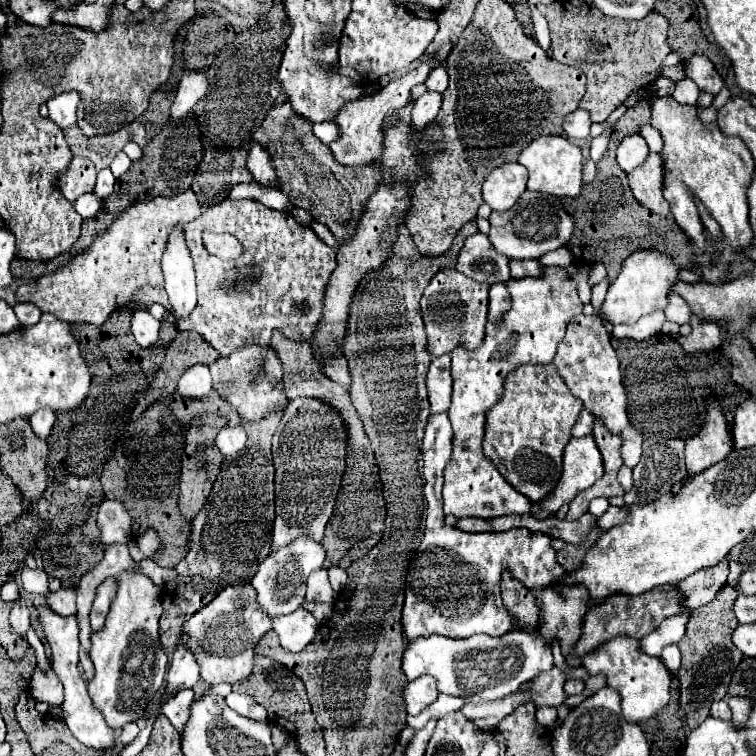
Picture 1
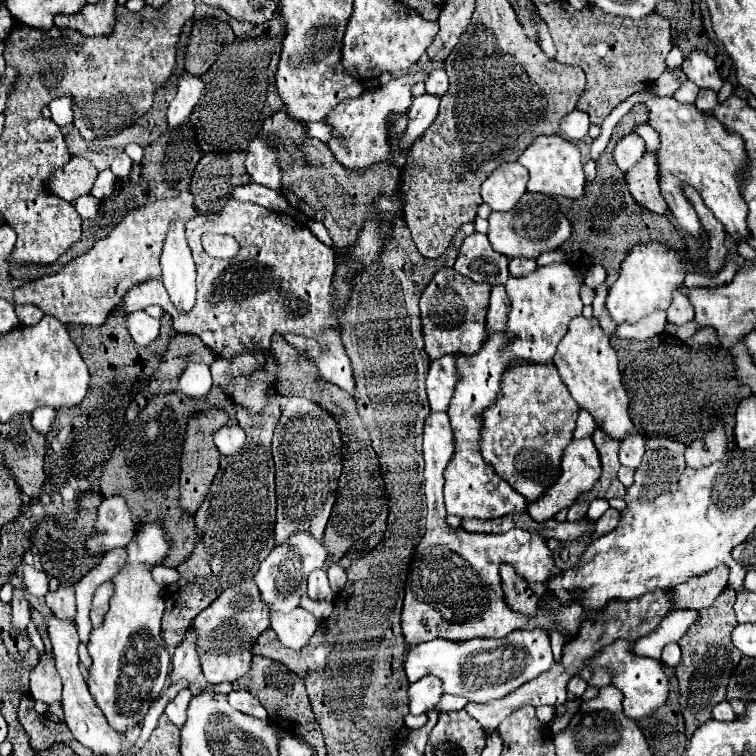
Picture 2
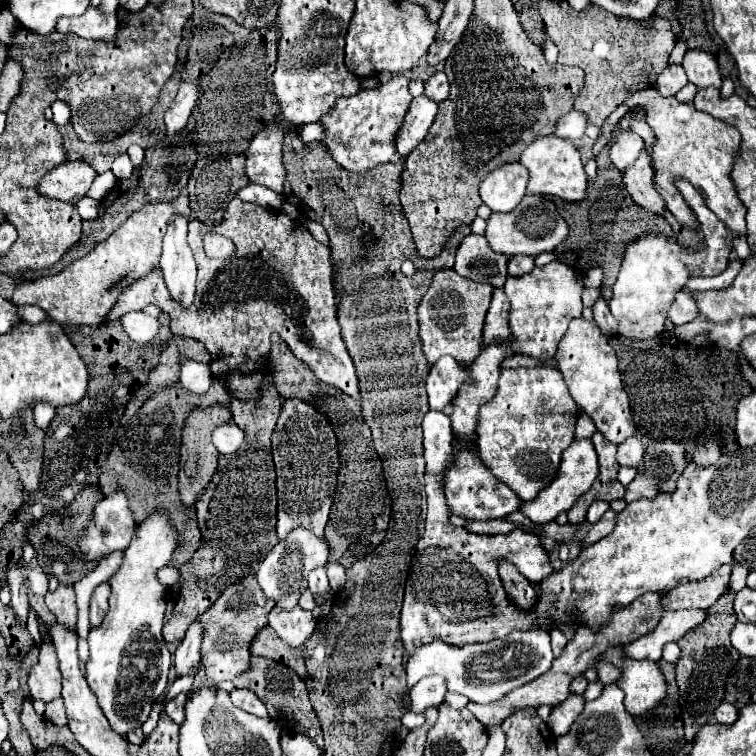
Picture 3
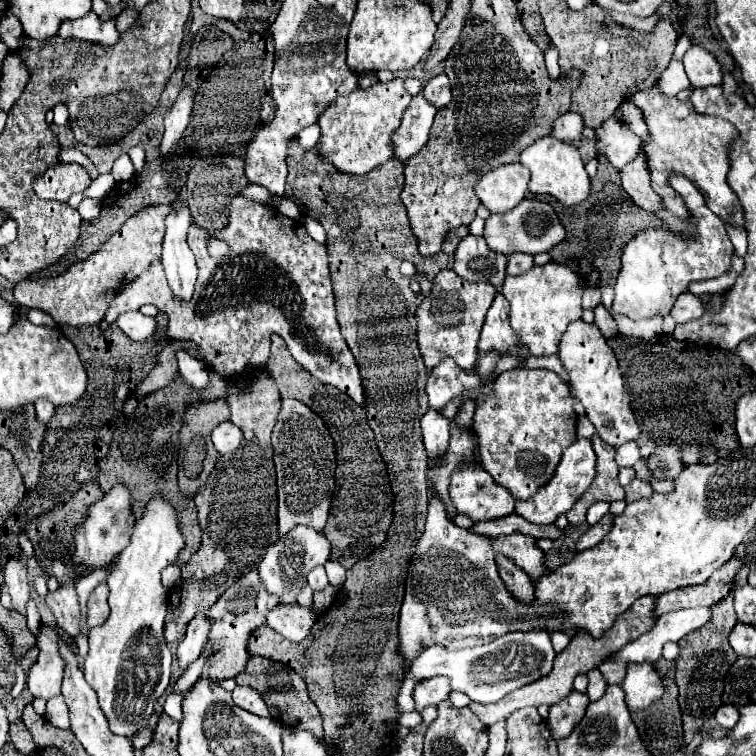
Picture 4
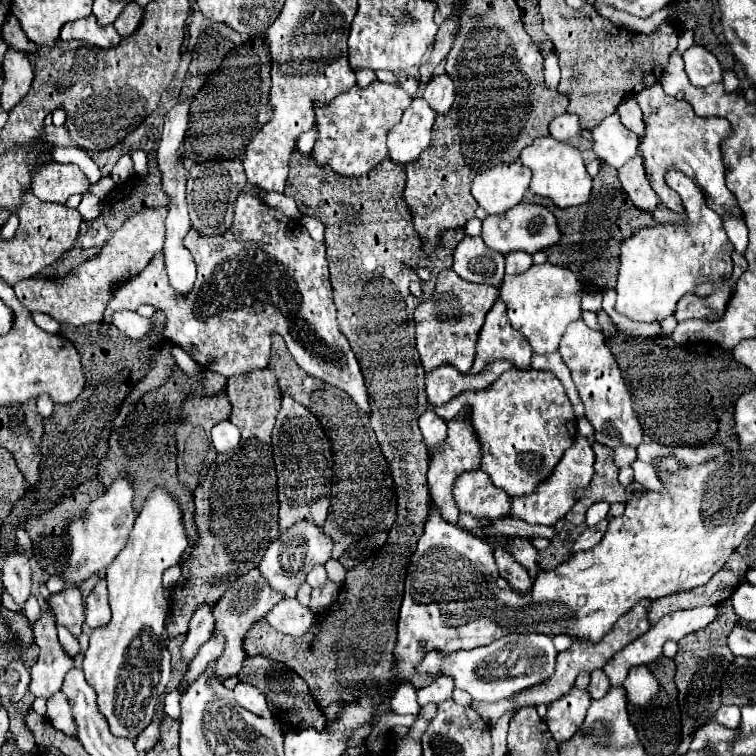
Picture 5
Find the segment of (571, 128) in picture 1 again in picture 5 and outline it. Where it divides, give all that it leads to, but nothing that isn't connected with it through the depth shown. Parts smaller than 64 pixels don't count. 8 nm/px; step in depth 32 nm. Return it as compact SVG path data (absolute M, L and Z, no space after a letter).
M560 114L550 124L550 136L560 142L566 142L578 134L580 134L580 124L574 114Z

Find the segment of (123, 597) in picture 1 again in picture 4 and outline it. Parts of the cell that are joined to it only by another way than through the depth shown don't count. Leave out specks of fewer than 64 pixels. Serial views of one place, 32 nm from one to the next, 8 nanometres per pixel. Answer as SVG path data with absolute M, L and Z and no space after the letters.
M154 494L152 500L146 504L144 514L136 520L134 532L130 536L130 544L118 554L116 564L110 568L106 582L110 588L108 602L110 602L112 612L110 612L110 618L102 626L92 628L88 634L90 650L84 660L84 676L86 676L86 682L98 694L98 704L110 722L110 730L118 736L132 738L138 730L142 730L148 724L150 716L154 714L158 698L168 688L172 654L166 648L166 640L164 640L164 616L166 616L168 600L166 600L166 590L160 582L160 572L166 566L176 562L184 546L186 544L178 526L176 508L168 504L168 500L162 494Z

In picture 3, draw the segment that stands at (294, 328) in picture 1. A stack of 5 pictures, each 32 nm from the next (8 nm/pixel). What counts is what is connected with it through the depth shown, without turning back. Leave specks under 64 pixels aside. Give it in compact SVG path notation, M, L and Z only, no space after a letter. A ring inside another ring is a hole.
M234 198L226 210L226 218L220 226L206 226L198 220L192 220L188 226L188 244L194 250L194 258L198 264L198 282L196 282L196 298L192 306L180 308L170 298L170 292L164 284L164 276L160 268L154 268L150 276L142 276L136 280L136 284L130 284L122 294L120 300L112 306L106 320L118 320L122 314L132 310L142 310L146 304L156 304L162 312L170 316L170 332L180 338L194 338L204 344L206 352L210 354L212 362L224 362L226 368L238 368L244 364L244 360L266 360L270 353L271 335L276 332L284 338L292 354L304 362L314 376L320 382L332 384L346 392L348 396L360 398L358 390L358 376L356 368L352 364L352 356L344 346L344 340L340 336L340 326L336 320L336 294L332 284L332 262L330 262L330 248L316 242L310 232L304 228L304 224L288 218L280 210L270 210L252 202L244 202L240 198ZM208 232L222 234L230 238L236 246L234 254L220 260L210 258L204 252L202 238Z

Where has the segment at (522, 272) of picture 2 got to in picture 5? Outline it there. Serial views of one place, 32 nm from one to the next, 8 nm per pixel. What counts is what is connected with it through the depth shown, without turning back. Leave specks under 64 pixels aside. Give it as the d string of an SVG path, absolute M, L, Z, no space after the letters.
M508 252L504 258L506 258L506 274L520 274L532 266L532 256L528 252Z

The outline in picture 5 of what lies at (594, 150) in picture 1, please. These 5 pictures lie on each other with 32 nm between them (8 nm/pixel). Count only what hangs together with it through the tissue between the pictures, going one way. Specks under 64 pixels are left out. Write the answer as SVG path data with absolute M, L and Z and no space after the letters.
M660 82L644 88L634 98L638 100L638 104L642 108L642 114L644 114L642 120L646 124L646 132L642 136L638 136L640 156L644 158L646 176L652 184L652 190L658 194L660 202L666 208L670 208L672 212L684 214L680 196L672 188L668 188L666 182L664 182L664 172L668 168L676 168L676 170L684 172L686 176L690 176L702 188L706 204L714 212L718 212L718 214L738 212L736 198L726 188L726 180L724 180L724 170L726 168L722 164L722 154L720 154L720 144L730 134L728 120L696 116L692 112L692 106L686 100L676 100L674 96L664 94Z

